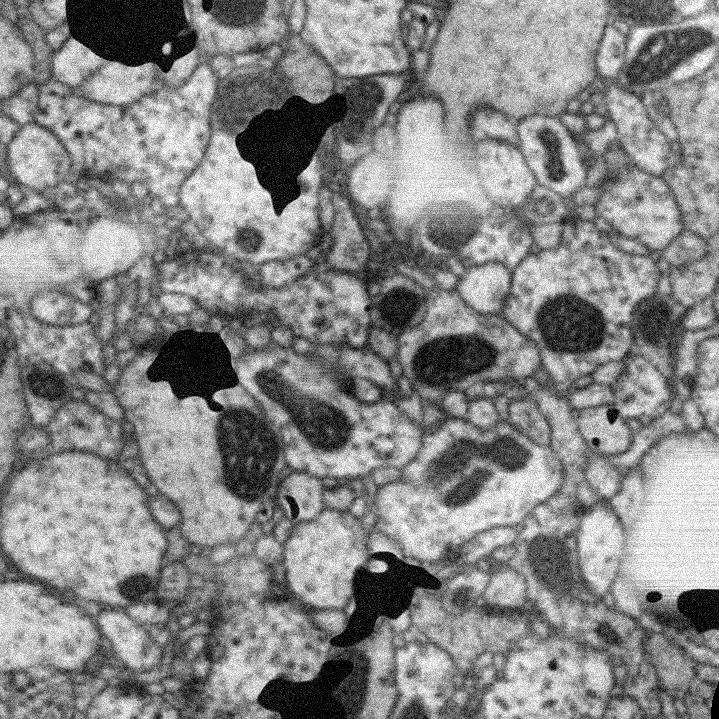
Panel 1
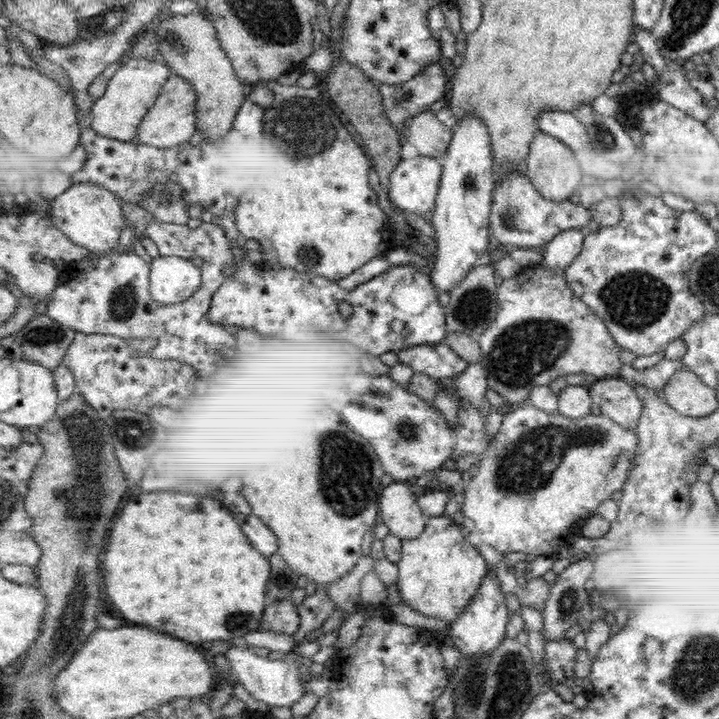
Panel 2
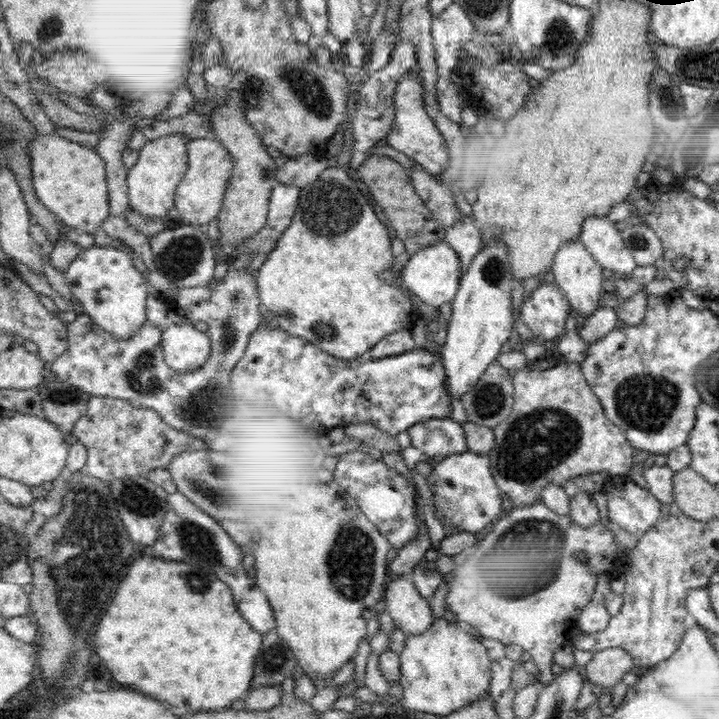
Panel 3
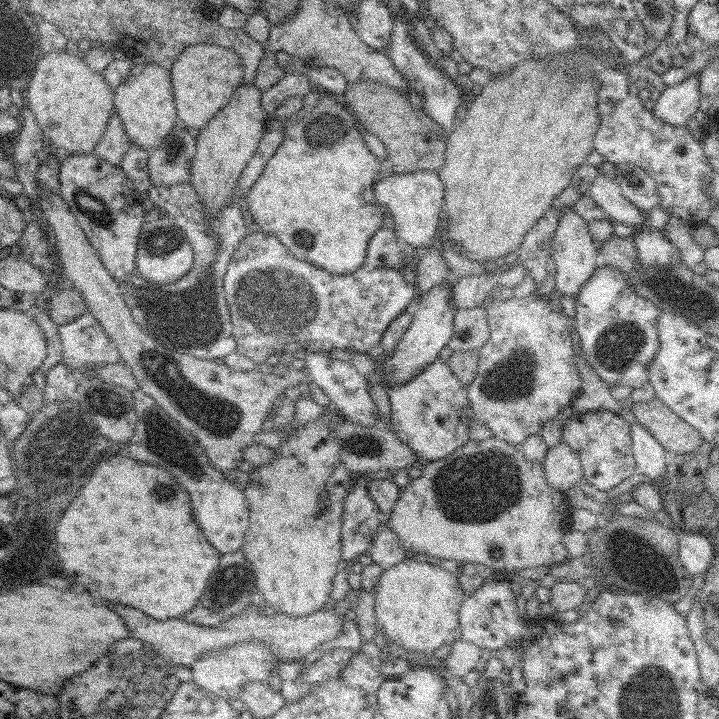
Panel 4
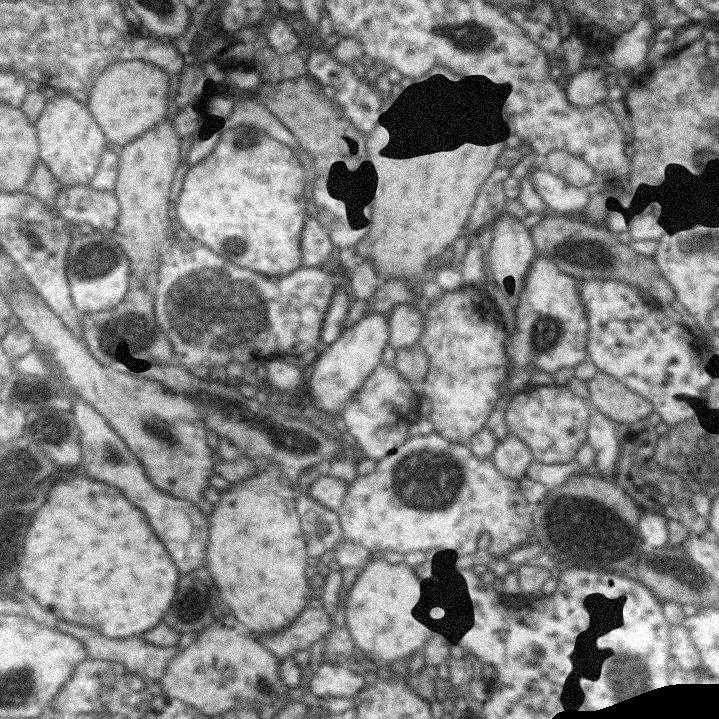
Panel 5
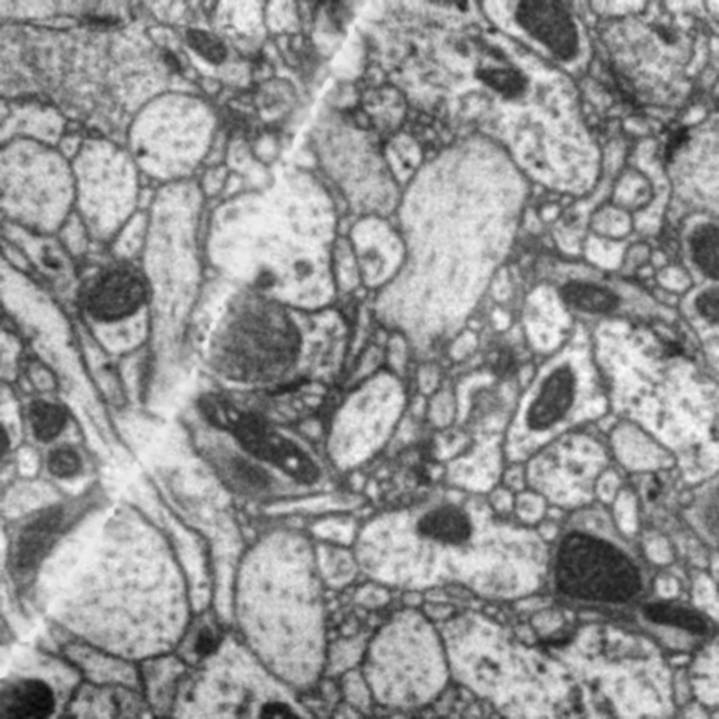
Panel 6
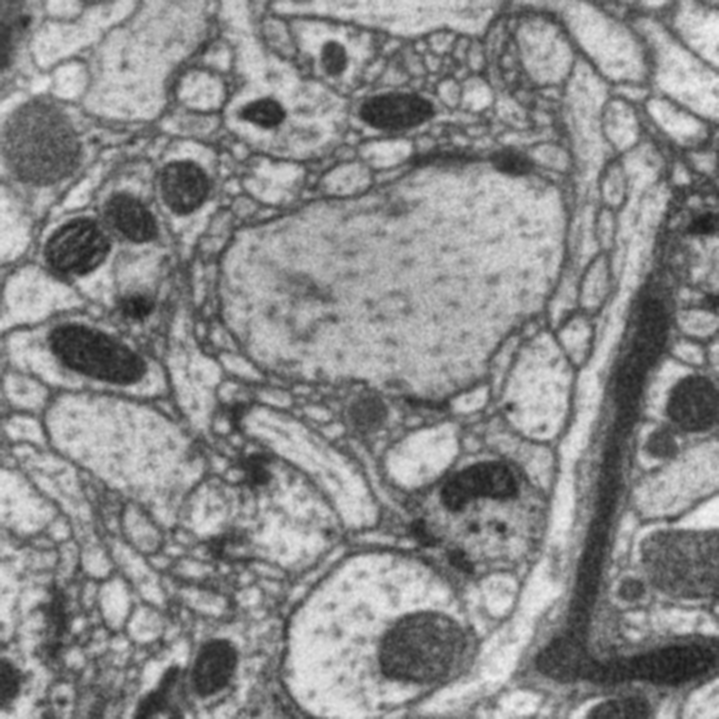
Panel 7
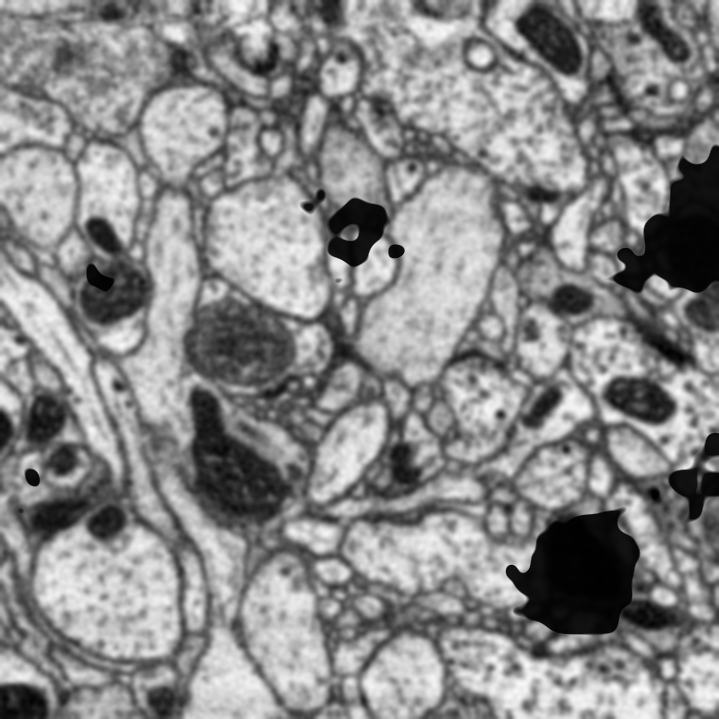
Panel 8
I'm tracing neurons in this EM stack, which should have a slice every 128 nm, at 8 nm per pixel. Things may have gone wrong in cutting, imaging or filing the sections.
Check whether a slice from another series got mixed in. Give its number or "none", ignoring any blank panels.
7

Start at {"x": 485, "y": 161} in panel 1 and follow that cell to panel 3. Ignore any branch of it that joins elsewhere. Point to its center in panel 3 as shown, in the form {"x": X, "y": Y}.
{"x": 576, "y": 271}

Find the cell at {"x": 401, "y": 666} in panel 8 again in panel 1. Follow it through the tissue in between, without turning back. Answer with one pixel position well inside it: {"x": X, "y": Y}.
{"x": 324, "y": 561}

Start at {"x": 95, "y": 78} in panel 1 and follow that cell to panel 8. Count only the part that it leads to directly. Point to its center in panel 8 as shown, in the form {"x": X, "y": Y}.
{"x": 180, "y": 128}

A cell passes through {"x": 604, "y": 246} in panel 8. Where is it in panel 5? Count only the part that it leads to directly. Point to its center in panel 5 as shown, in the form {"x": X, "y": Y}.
{"x": 571, "y": 169}

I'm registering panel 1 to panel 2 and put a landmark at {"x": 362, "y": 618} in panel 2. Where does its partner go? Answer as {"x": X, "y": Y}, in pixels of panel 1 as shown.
{"x": 246, "y": 604}

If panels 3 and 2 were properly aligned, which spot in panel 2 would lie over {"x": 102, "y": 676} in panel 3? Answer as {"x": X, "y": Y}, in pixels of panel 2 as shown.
{"x": 105, "y": 616}

